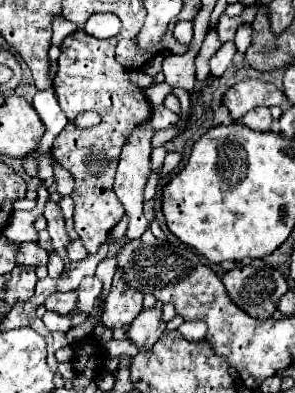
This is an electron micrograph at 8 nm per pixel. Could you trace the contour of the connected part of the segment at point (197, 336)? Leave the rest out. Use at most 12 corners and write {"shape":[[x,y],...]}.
{"shape":[[185,321],[177,331],[189,341],[203,341],[207,323]]}

